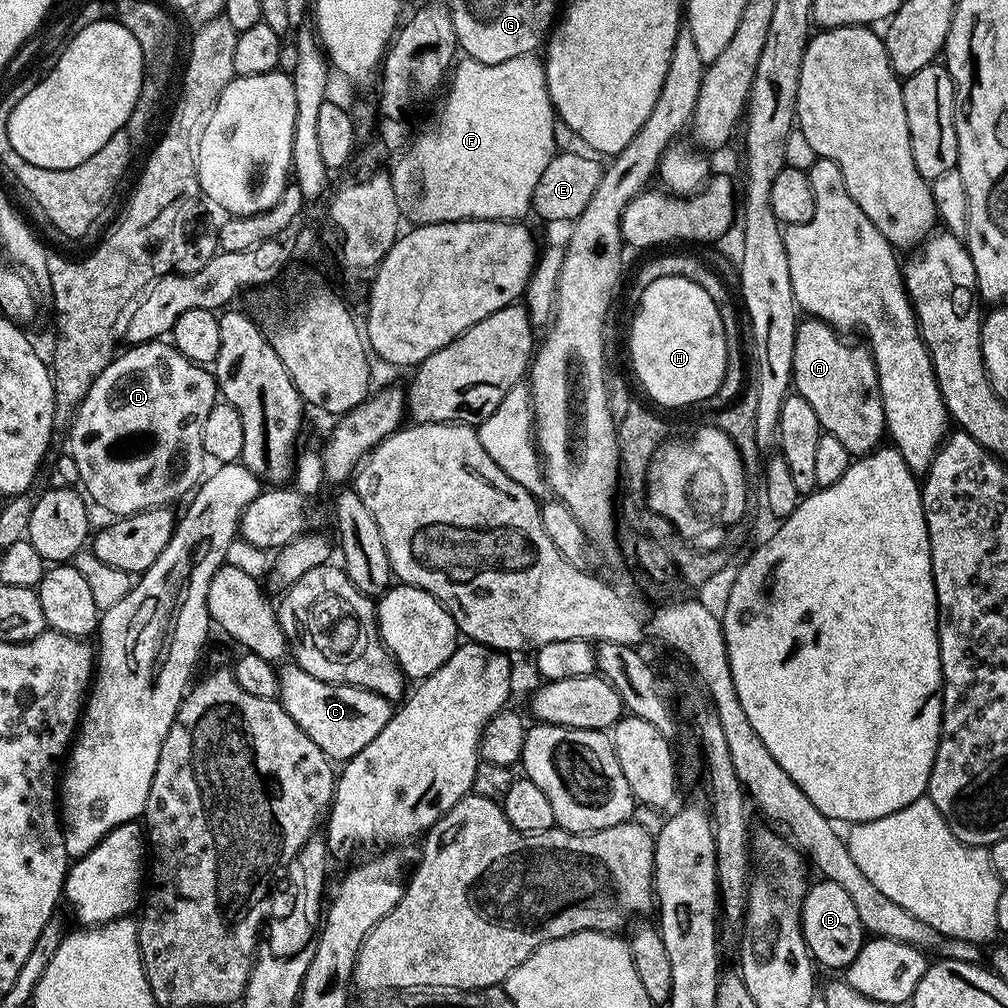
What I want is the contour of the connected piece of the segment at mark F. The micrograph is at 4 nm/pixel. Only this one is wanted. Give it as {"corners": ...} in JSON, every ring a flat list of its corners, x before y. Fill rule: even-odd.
{"corners":[[533,53,518,55,517,58,507,59,500,63,480,63,472,57,463,57,457,61,453,69,448,87,448,94,438,125,434,129,420,133,409,143,409,146,396,158,393,168,389,169,394,200,397,203,401,219,410,226,441,224,442,222,460,220,504,220,519,221,525,213,531,211,532,196,542,173,553,160,557,150,554,144,553,122,556,119,555,108,549,98,546,86,545,70,541,59],[418,180,424,190,424,200,418,200]]}

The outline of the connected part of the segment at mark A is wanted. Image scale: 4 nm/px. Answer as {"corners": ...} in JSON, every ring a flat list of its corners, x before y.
{"corners":[[808,318,797,323,792,383,795,395,806,398,814,414,818,414,821,429,838,438,853,458,859,458,875,452,881,447,880,439,885,439,884,403,872,353,863,343,847,344,844,340,821,320]]}

